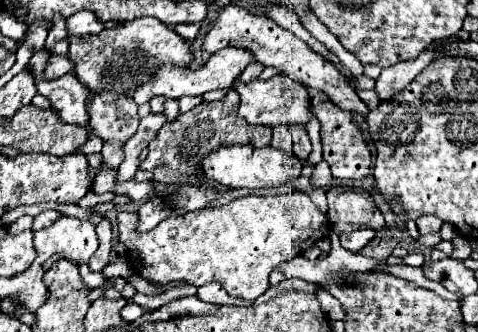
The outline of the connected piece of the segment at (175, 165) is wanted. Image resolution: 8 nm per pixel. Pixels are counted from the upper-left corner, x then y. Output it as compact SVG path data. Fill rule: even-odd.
M230 90L226 98L218 102L202 102L200 106L192 108L186 114L178 114L174 122L166 122L158 134L148 144L148 158L140 164L142 170L154 172L154 180L162 184L176 184L176 182L192 182L192 178L204 178L200 174L200 158L218 146L226 144L252 144L256 148L268 146L272 140L272 128L268 126L252 126L238 116L238 100L240 96Z

